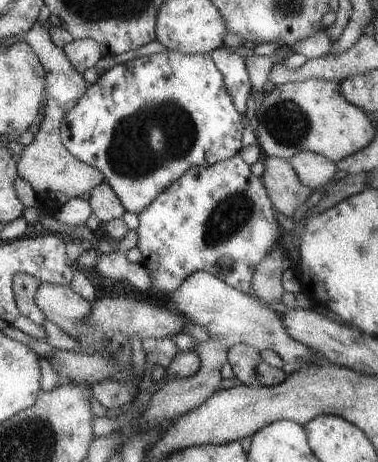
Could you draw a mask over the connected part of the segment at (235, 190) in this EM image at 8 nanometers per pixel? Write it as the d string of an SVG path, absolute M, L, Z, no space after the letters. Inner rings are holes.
M234 154L208 167L190 167L148 207L137 213L139 222L135 232L138 241L135 247L142 255L139 263L152 279L149 287L152 302L163 301L170 291L176 291L184 279L196 271L205 271L236 291L251 293L250 277L256 263L280 241L282 231L274 211L261 179L252 175L240 155Z

